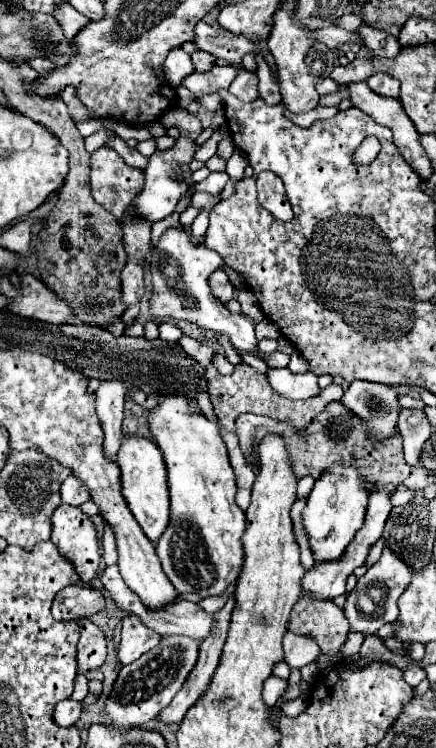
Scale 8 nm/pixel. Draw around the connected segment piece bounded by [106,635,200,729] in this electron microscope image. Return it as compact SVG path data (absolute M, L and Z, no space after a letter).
M164 635L160 643L142 655L136 663L120 669L110 697L106 699L106 713L112 717L112 725L118 729L132 729L158 717L158 713L170 705L174 695L182 689L190 671L198 661L200 641L182 635Z

